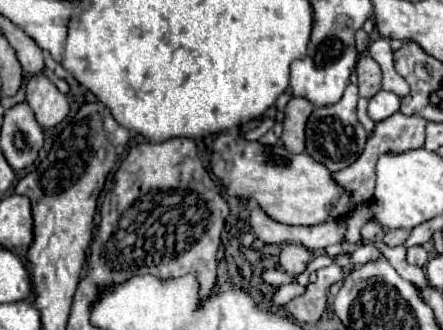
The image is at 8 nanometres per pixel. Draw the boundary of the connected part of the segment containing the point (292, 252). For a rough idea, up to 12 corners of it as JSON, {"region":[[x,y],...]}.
{"region":[[288,244],[280,252],[280,266],[296,276],[312,254],[300,244]]}

